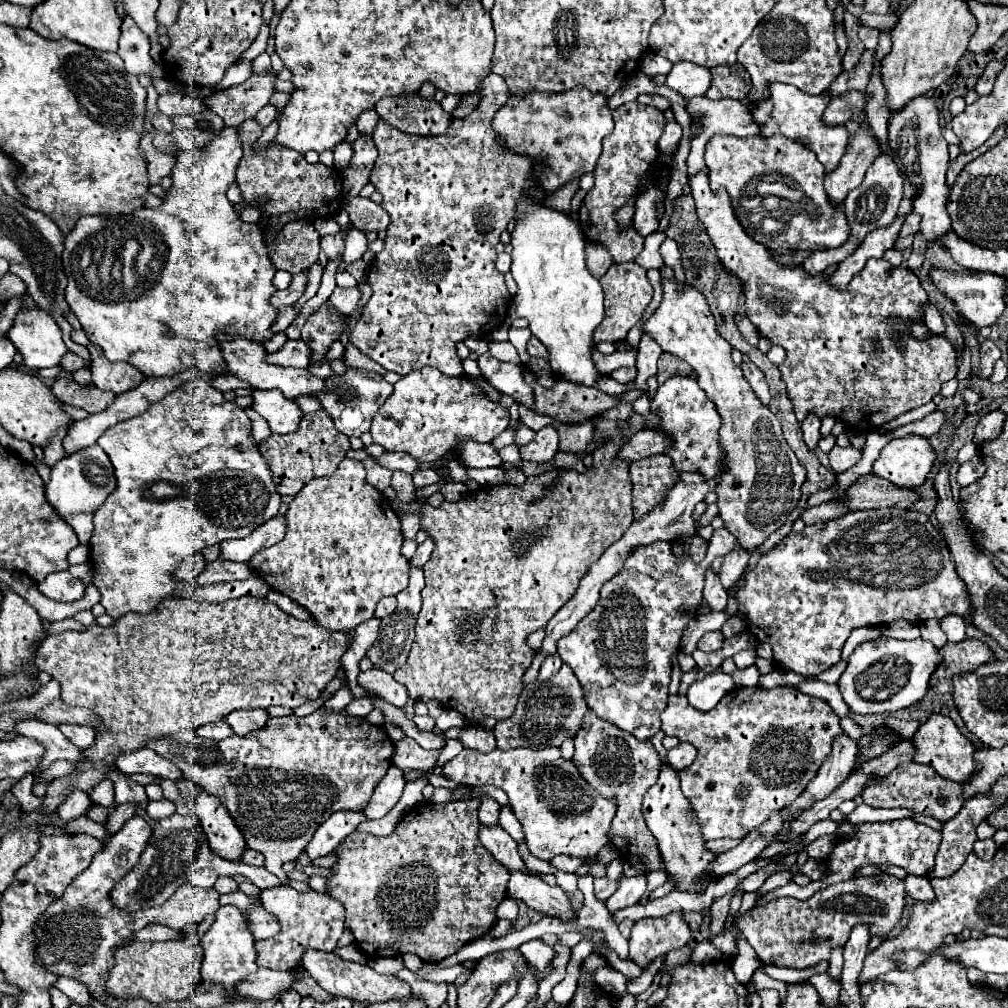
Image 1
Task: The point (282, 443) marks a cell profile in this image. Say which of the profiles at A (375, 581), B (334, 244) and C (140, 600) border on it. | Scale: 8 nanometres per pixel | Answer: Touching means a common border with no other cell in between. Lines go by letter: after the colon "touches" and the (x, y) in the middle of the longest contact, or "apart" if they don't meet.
A: touches (319, 477)
B: apart
C: touches (269, 470)

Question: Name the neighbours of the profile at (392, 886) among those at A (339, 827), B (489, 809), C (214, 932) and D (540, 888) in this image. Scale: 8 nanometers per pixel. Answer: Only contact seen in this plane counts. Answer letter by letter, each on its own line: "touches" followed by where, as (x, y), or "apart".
A: touches (343, 839)
B: touches (477, 811)
C: apart
D: touches (507, 882)

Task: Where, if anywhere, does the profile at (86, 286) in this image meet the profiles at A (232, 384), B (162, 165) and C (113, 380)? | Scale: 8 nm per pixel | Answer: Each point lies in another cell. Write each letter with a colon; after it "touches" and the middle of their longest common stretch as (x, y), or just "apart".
A: touches (218, 375)
B: touches (174, 165)
C: touches (117, 361)

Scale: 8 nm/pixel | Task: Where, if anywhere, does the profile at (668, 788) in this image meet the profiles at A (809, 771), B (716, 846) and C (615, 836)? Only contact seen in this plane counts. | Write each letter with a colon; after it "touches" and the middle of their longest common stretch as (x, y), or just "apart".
A: touches (691, 806)
B: touches (709, 849)
C: touches (646, 823)

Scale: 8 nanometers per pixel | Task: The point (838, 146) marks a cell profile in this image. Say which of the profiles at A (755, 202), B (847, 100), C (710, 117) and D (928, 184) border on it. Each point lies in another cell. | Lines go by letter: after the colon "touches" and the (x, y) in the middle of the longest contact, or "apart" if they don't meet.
A: touches (800, 143)
B: touches (825, 123)
C: touches (752, 118)
D: apart

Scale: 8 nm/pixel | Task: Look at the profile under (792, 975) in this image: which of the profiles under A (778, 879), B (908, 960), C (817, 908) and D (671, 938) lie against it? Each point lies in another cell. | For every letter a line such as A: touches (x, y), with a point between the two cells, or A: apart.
A: apart
B: apart
C: touches (794, 967)
D: apart

